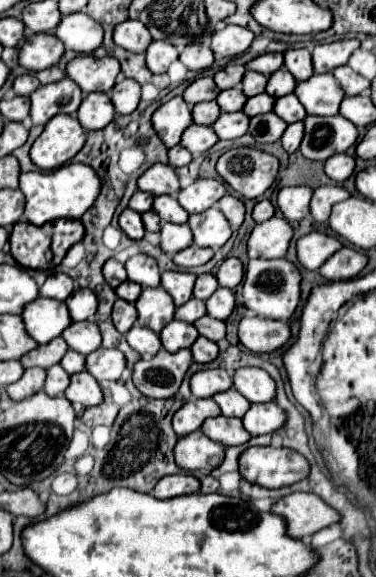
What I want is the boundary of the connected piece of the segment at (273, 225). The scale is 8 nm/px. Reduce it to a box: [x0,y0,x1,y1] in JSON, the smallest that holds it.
[248,217,294,259]

